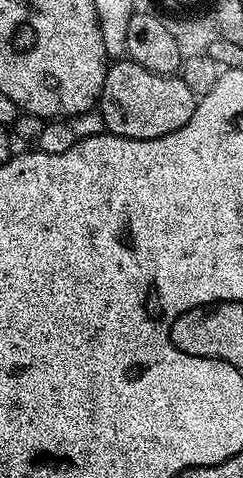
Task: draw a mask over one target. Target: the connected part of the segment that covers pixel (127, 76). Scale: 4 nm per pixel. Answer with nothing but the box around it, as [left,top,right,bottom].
[99,58,198,140]

